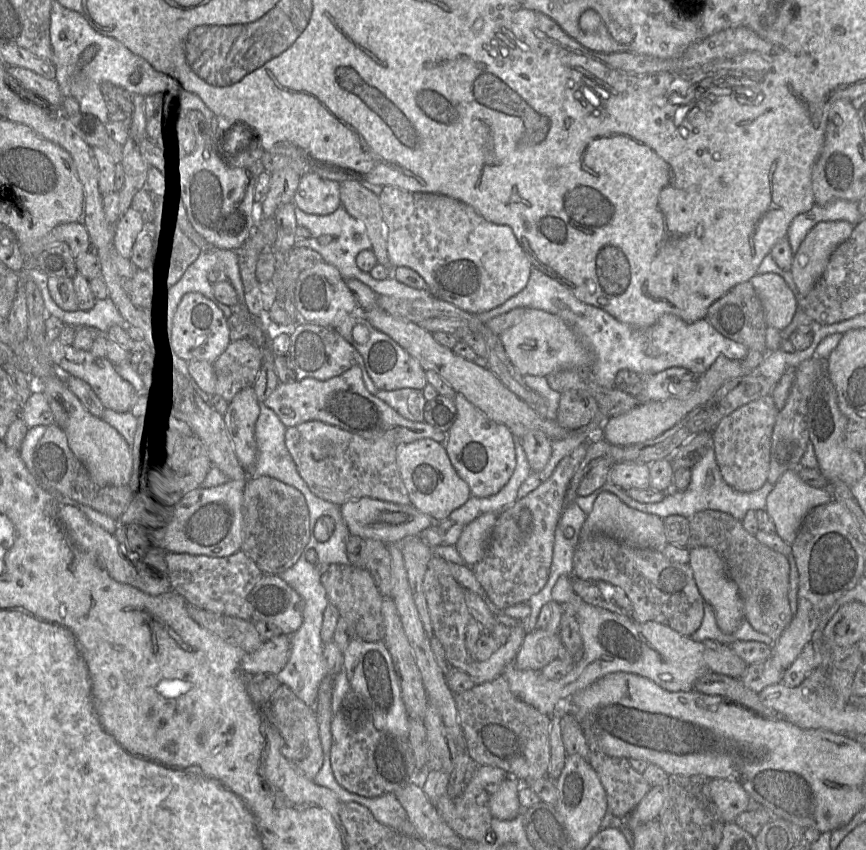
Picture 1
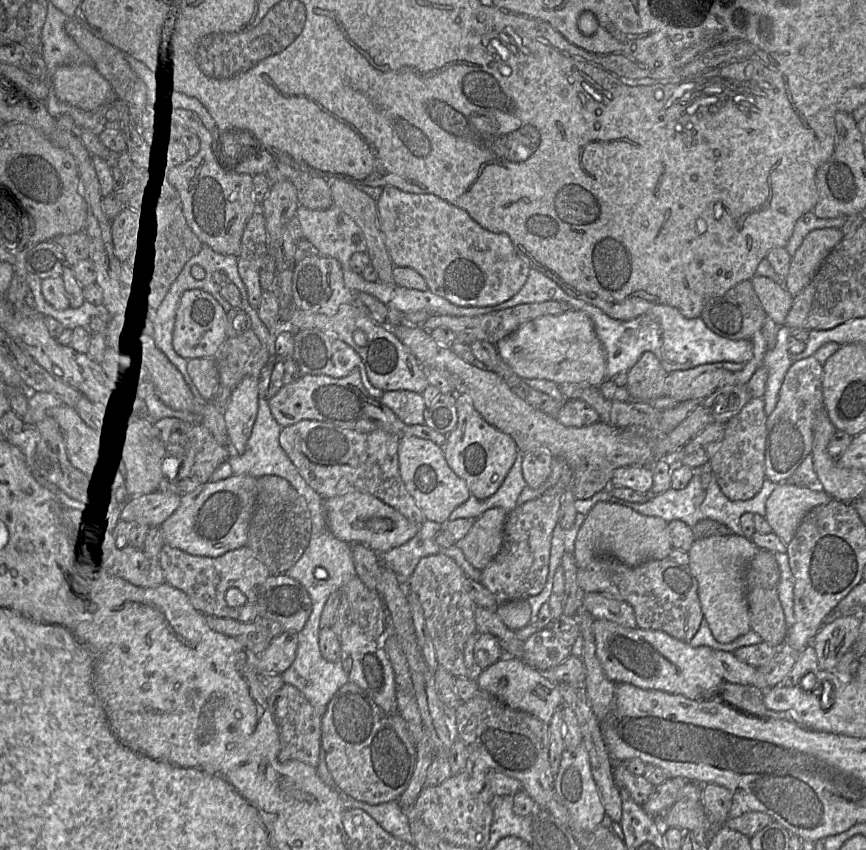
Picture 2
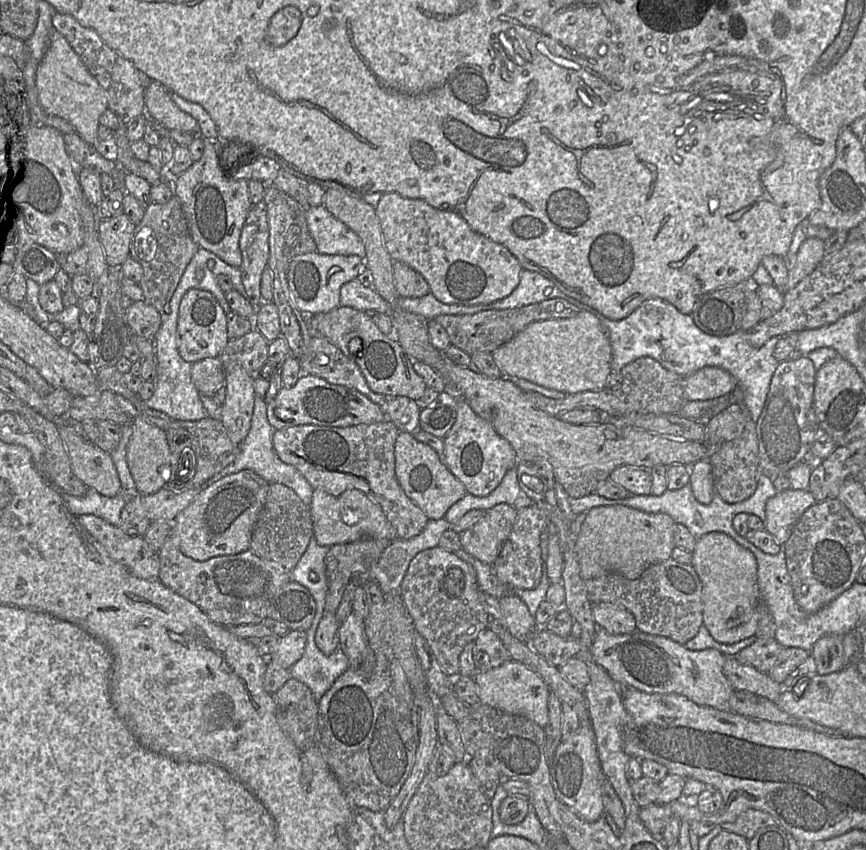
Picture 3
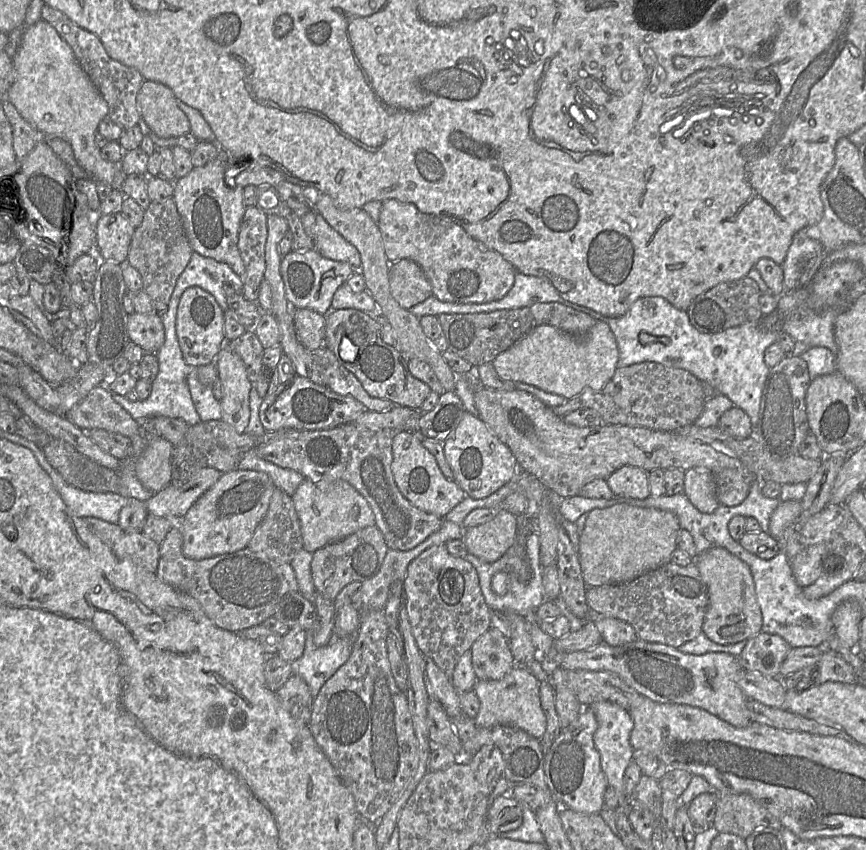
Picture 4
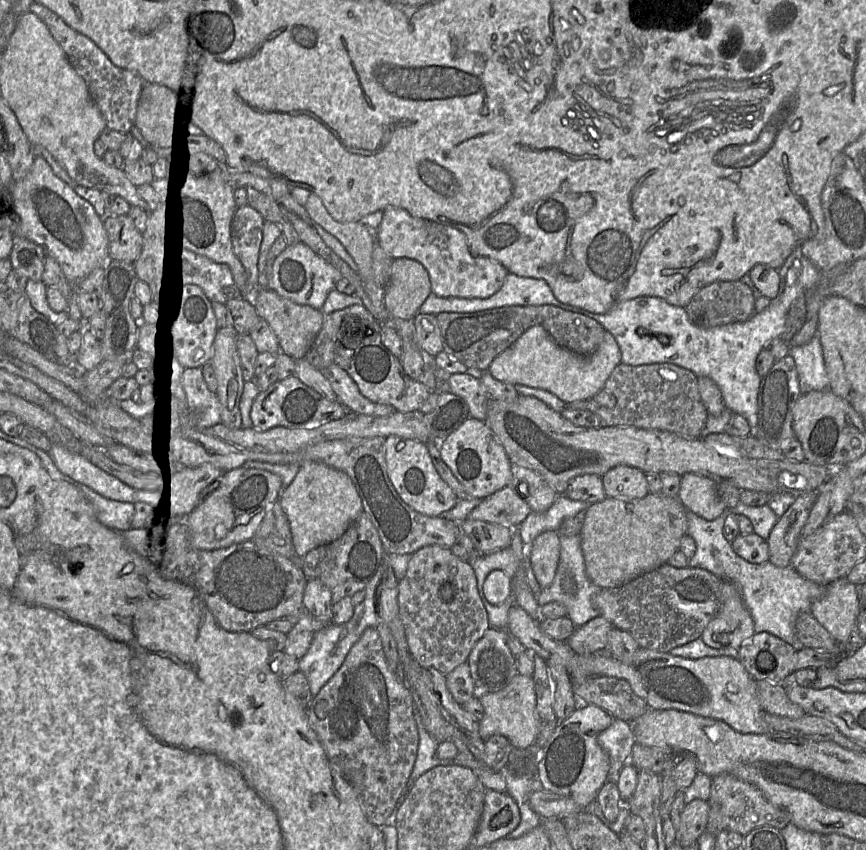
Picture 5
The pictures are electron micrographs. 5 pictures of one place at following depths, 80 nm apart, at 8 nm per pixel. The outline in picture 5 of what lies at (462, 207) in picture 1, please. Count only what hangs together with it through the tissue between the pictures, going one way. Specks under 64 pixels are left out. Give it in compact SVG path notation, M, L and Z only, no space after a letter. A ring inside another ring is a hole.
M393 206L387 207L383 212L382 222L375 232L377 243L393 259L408 258L421 263L429 274L431 289L436 296L442 298L488 298L502 287L508 274L505 267L491 258L474 256L470 252L465 235L458 229L415 217L408 211Z

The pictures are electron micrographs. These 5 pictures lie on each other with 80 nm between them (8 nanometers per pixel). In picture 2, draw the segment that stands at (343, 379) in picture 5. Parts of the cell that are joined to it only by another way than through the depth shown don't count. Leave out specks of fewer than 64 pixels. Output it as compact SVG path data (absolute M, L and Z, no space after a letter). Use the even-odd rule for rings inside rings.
M300 329L293 334L293 339L294 349L292 358L296 362L302 375L327 375L334 378L341 378L349 375L354 368L358 368L360 370L363 386L369 395L376 399L381 398L383 392L370 383L359 354L338 337L318 329Z

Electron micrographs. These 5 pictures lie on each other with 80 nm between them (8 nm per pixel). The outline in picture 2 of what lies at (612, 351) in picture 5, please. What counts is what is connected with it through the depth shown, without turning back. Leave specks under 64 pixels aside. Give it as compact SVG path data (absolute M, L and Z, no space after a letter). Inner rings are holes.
M567 310L556 315L539 316L499 340L496 347L500 359L523 379L593 386L600 386L606 380L607 353L591 318L583 311Z

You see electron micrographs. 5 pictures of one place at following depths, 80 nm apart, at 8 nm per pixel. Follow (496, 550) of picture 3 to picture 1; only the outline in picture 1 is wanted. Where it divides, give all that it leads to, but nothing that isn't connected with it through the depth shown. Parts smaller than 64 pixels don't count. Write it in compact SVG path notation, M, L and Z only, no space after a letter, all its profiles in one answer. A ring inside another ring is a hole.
M484 513L464 526L455 546L472 570L484 557L491 540L492 532L498 516L496 513Z

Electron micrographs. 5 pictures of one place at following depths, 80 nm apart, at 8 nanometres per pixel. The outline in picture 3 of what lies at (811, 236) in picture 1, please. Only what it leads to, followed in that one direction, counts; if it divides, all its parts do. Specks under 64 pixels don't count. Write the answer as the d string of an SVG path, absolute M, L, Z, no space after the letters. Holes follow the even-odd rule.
M818 237L807 238L799 247L795 266L788 271L786 290L794 288L811 274L825 256L825 242Z

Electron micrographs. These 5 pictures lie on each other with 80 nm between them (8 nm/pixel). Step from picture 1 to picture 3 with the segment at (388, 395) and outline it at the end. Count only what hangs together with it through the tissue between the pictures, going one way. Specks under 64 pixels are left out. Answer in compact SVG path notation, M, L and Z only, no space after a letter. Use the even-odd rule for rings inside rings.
M405 396L388 397L383 409L400 432L413 433L419 429L421 408L417 401Z

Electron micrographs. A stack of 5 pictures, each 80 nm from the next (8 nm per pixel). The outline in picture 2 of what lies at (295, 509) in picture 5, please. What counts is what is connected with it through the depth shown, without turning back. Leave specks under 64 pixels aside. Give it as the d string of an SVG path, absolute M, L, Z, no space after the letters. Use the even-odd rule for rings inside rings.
M348 492L324 498L326 525L337 538L350 544L362 543L376 553L386 552L414 537L420 526L377 497L363 492Z

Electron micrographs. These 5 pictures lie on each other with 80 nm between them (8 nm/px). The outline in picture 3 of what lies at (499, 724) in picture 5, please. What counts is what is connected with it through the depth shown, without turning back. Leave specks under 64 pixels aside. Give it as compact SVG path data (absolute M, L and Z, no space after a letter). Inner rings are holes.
M512 659L499 667L474 675L479 701L507 713L526 717L540 727L545 728L548 723L548 698L551 693L546 682L526 665Z

